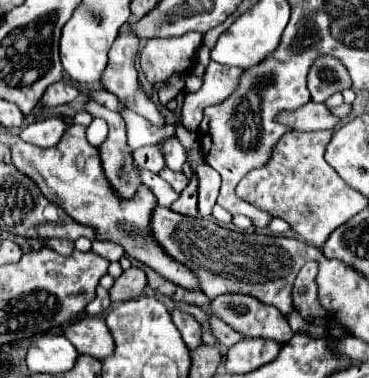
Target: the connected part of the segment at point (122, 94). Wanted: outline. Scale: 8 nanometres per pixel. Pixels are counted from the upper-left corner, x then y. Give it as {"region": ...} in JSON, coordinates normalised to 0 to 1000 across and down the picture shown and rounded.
{"region":[[[347,61],[331,66],[331,77],[325,77],[325,87],[320,87],[320,98],[314,98],[314,108],[309,108],[309,119],[304,119],[304,130],[298,130],[298,140],[293,140],[293,172],[287,172],[287,183],[282,183],[276,204],[271,204],[271,235],[282,235],[282,241],[304,246],[309,257],[320,257],[320,267],[325,267],[331,283],[341,283],[341,288],[352,288],[352,294],[385,304],[385,310],[401,315],[412,331],[444,336],[450,315],[444,315],[439,294],[434,294],[428,278],[396,251],[396,241],[385,235],[385,225],[379,225],[379,214],[374,214],[374,188],[369,188],[369,177],[363,177],[363,156],[369,156],[374,119],[379,119],[379,108],[374,108],[363,93],[352,93]]]}

